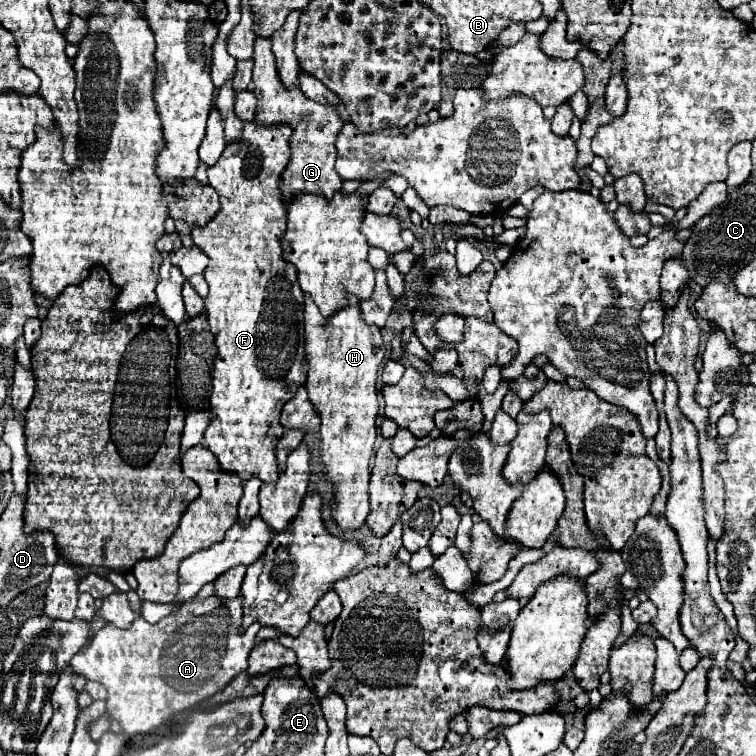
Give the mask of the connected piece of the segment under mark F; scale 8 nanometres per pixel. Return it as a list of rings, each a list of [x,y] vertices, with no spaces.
[[[245,123],[243,127],[243,139],[239,141],[239,145],[235,143],[235,147],[225,147],[219,163],[215,163],[215,167],[209,167],[209,185],[219,193],[221,197],[221,211],[215,215],[215,219],[211,219],[211,223],[207,223],[207,227],[193,227],[191,237],[195,247],[199,247],[207,257],[209,257],[209,265],[203,273],[207,285],[209,285],[209,295],[205,297],[205,315],[209,321],[209,331],[215,335],[215,345],[217,345],[217,357],[215,357],[215,369],[213,369],[213,393],[211,393],[211,423],[205,431],[205,437],[201,441],[201,447],[209,449],[217,459],[223,471],[227,473],[235,473],[241,479],[251,479],[257,477],[263,483],[275,483],[279,477],[279,469],[277,469],[277,457],[275,457],[275,447],[277,441],[283,435],[283,427],[279,423],[281,417],[281,409],[283,405],[297,393],[297,389],[305,383],[305,369],[303,369],[303,291],[299,289],[297,283],[297,275],[295,275],[295,267],[291,267],[291,263],[283,261],[283,249],[279,239],[283,237],[285,231],[285,205],[281,203],[281,195],[279,195],[279,179],[283,173],[283,167],[287,167],[287,159],[289,159],[289,137],[291,137],[291,129],[287,125],[275,125],[275,127],[259,127],[255,123]]]

